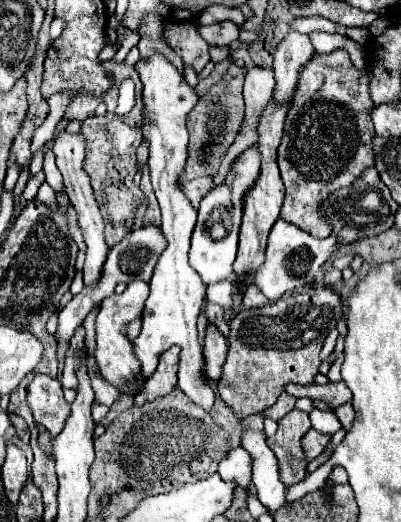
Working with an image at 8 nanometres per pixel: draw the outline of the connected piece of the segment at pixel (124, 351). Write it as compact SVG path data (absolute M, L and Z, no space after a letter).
M133 280L127 284L127 290L123 294L107 296L101 302L101 310L95 320L95 340L97 340L95 358L97 358L97 366L99 366L101 374L105 376L105 380L109 380L109 384L119 384L125 378L131 378L133 374L139 372L139 362L133 360L135 356L133 356L131 342L125 336L125 326L129 326L131 322L141 318L147 296L149 296L149 286L143 280Z

